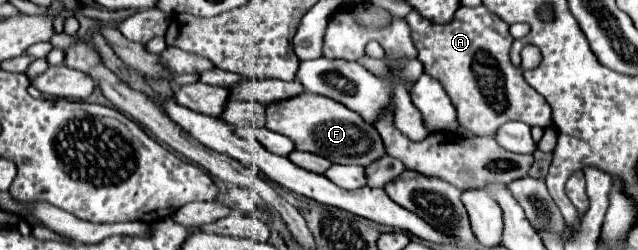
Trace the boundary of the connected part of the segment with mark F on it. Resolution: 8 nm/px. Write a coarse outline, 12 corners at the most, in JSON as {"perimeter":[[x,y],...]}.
{"perimeter":[[302,92],[268,106],[296,150],[368,166],[386,154],[372,124]]}

